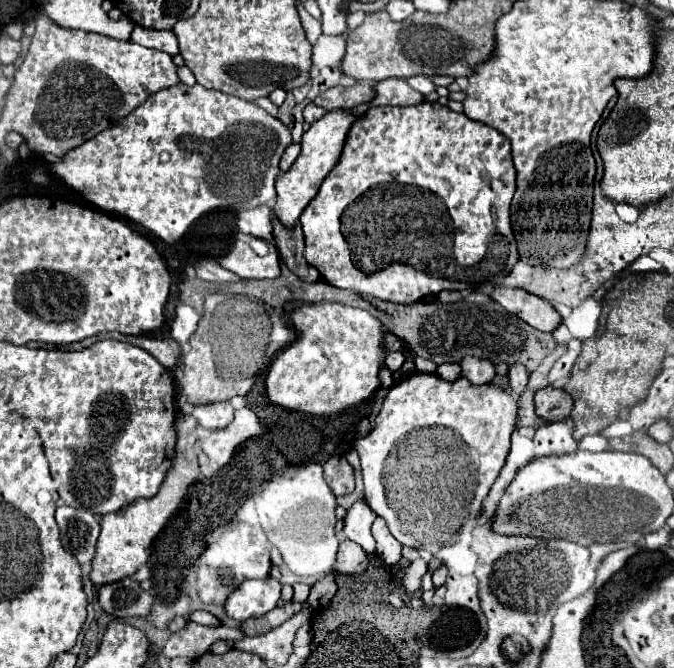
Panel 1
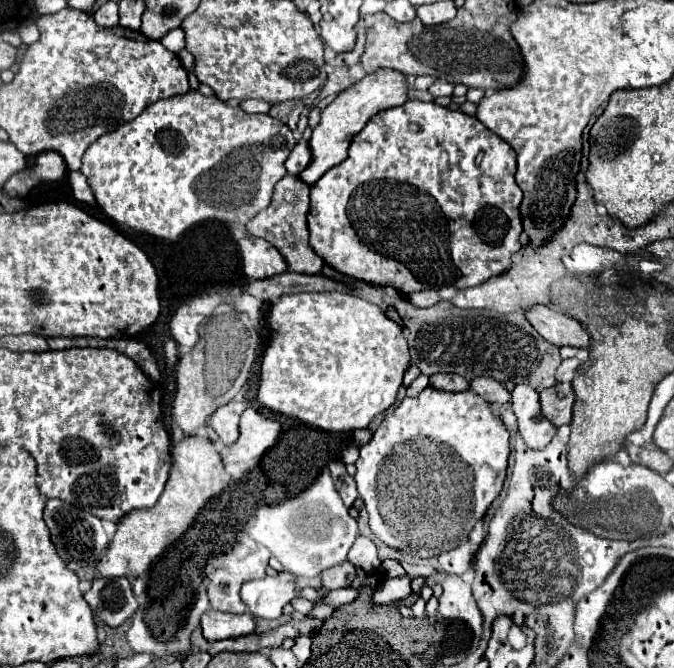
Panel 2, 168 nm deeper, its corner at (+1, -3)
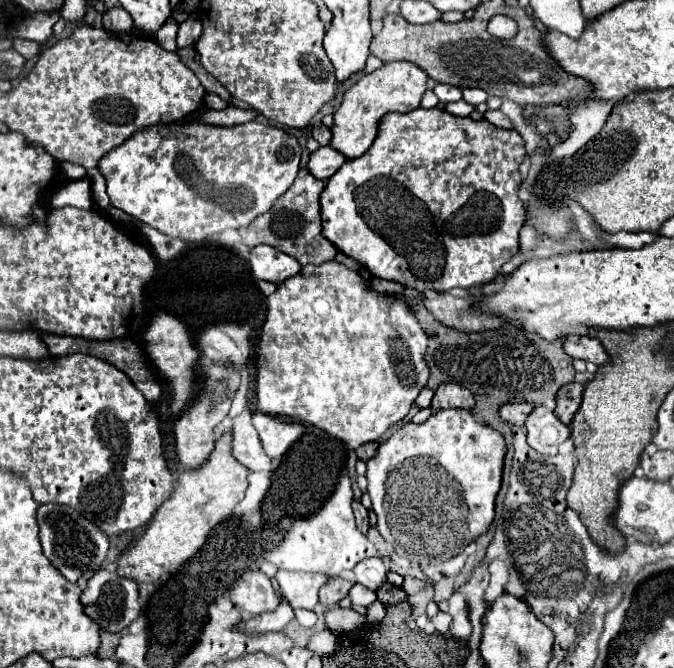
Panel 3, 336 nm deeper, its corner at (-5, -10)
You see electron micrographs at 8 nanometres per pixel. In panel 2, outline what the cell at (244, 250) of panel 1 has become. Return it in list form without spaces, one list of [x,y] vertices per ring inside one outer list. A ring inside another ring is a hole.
[[[246,237],[240,241],[240,249],[244,259],[244,275],[250,279],[268,279],[288,271],[288,263],[278,249],[264,239]]]

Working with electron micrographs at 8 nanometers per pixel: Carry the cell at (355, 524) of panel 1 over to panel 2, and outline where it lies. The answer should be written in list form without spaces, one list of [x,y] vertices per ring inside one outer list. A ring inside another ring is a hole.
[[[358,537],[348,553],[348,561],[354,565],[354,567],[360,567],[362,571],[366,571],[368,575],[370,573],[376,573],[380,569],[380,559],[378,559],[378,553],[376,553],[376,545],[368,539],[368,537]]]

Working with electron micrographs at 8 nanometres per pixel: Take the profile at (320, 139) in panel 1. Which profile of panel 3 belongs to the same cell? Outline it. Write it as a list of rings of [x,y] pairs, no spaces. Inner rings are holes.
[[[412,62],[384,64],[372,74],[362,76],[352,88],[344,92],[344,100],[340,108],[334,112],[334,126],[330,128],[332,130],[330,146],[348,160],[362,156],[376,138],[378,120],[388,112],[408,112],[418,108],[422,94],[426,90],[426,82],[428,76]]]

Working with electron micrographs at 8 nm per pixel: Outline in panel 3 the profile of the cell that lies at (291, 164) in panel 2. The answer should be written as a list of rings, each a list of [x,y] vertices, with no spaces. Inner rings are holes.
[[[324,146],[324,148],[318,148],[316,152],[310,154],[306,168],[318,180],[328,180],[332,174],[336,174],[336,170],[340,170],[340,166],[344,162],[346,162],[346,158],[340,156],[340,152],[336,152],[330,146]]]

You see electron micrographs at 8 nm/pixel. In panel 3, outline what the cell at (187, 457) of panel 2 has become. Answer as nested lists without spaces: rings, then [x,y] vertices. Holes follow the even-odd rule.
[[[224,432],[216,440],[216,448],[200,468],[184,470],[178,476],[172,496],[156,510],[152,524],[148,524],[148,528],[142,536],[138,536],[134,546],[130,546],[118,558],[116,574],[144,584],[178,570],[200,550],[210,530],[232,516],[234,506],[244,498],[244,492],[248,488],[246,476],[248,470],[232,456],[230,432]]]

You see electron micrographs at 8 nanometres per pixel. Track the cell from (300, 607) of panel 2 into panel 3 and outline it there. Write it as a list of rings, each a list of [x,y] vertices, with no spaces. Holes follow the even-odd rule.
[[[338,606],[328,608],[328,612],[324,614],[324,620],[332,632],[348,632],[348,630],[360,626],[362,622],[366,622],[364,614],[358,614],[354,610],[344,610]]]

